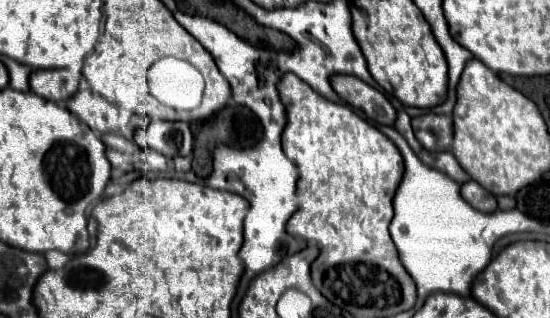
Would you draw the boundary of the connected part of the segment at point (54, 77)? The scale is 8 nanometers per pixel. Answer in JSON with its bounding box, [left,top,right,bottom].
[29,69,79,101]

